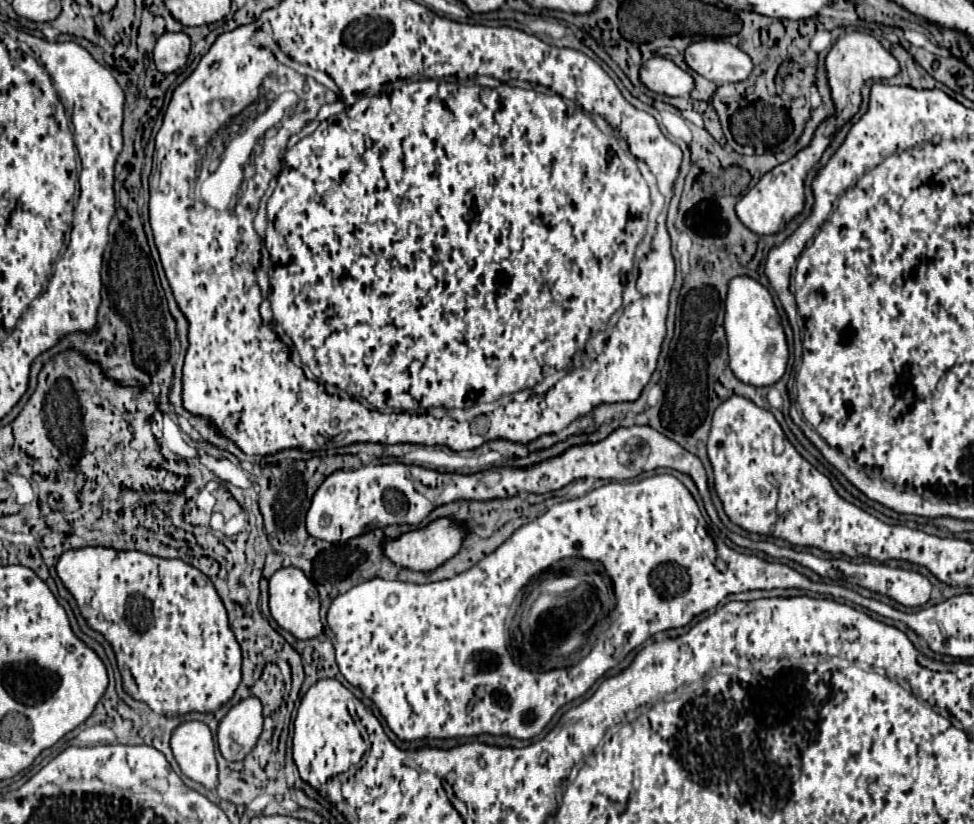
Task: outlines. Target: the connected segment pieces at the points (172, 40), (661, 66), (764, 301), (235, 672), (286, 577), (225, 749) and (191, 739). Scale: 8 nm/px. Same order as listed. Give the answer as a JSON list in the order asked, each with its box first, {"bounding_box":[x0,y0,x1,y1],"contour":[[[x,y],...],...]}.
[{"bounding_box":[153,32,191,72],"contour":[[[165,32],[153,50],[153,60],[159,72],[175,72],[187,62],[191,40],[185,32]]]},{"bounding_box":[639,58,693,96],"contour":[[[649,58],[649,62],[641,66],[639,76],[649,90],[667,96],[689,96],[693,88],[691,74],[687,74],[667,58]]]},{"bounding_box":[725,276,789,386],"contour":[[[735,276],[729,282],[725,300],[725,332],[729,344],[729,366],[733,374],[751,386],[771,386],[783,374],[789,358],[785,332],[769,290],[749,276]]]},{"bounding_box":[57,546,241,714],"contour":[[[85,546],[85,548],[75,548],[75,550],[65,550],[59,556],[57,562],[57,576],[61,578],[61,582],[65,584],[65,588],[75,596],[77,606],[81,610],[81,614],[85,616],[87,624],[101,632],[113,646],[113,652],[117,656],[117,664],[123,676],[123,688],[129,696],[133,696],[135,700],[143,700],[145,704],[149,704],[149,708],[157,714],[185,714],[185,712],[215,712],[221,704],[225,704],[237,690],[239,682],[241,682],[241,648],[237,646],[237,640],[233,638],[233,632],[229,628],[227,622],[227,612],[225,606],[219,598],[219,594],[215,592],[211,580],[199,572],[197,568],[193,568],[191,564],[179,560],[179,558],[159,558],[159,556],[151,556],[145,552],[123,552],[123,550],[113,550],[113,548],[103,548],[103,546]]]},{"bounding_box":[269,566,323,640],"contour":[[[293,566],[281,568],[269,578],[269,608],[275,622],[287,632],[291,632],[295,638],[307,640],[323,632],[321,618],[319,618],[319,594],[317,590],[313,590],[309,578],[305,578],[305,574]]]},{"bounding_box":[217,696,263,760],"contour":[[[249,696],[235,704],[219,722],[217,742],[223,758],[243,760],[255,746],[263,730],[261,702]]]},{"bounding_box":[171,720,217,790],"contour":[[[189,720],[171,734],[171,750],[181,772],[209,790],[217,788],[217,760],[213,734],[205,722]]]}]

